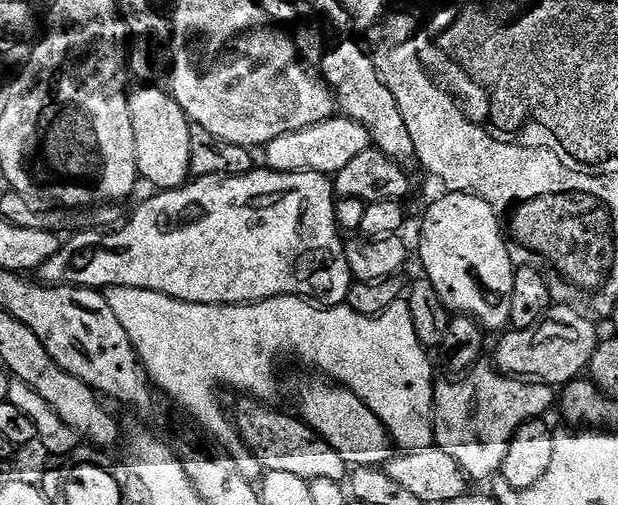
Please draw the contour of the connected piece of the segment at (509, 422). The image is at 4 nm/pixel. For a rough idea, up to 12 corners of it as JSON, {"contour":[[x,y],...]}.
{"contour":[[472,367],[435,385],[434,446],[496,478],[548,384]]}

